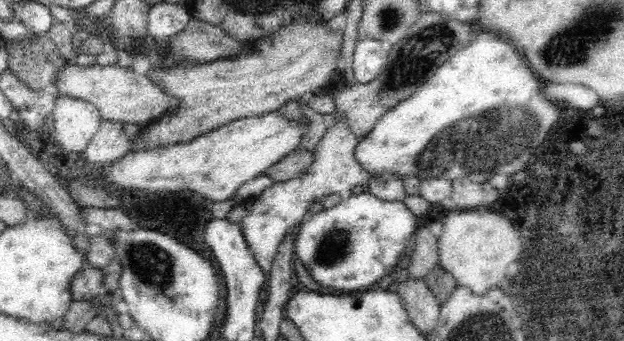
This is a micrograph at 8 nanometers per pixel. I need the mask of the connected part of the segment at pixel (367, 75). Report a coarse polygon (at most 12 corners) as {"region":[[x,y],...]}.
{"region":[[360,39],[353,54],[358,84],[374,81],[389,58],[377,39]]}

